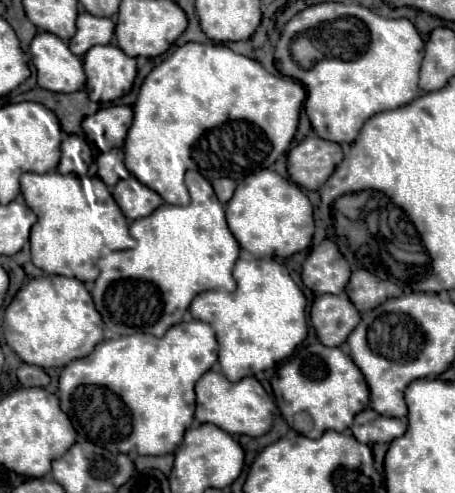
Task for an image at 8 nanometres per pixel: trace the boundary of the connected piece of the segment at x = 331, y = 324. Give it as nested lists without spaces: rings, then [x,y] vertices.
[[[321,294],[311,306],[311,324],[325,346],[341,346],[359,320],[347,294]]]

